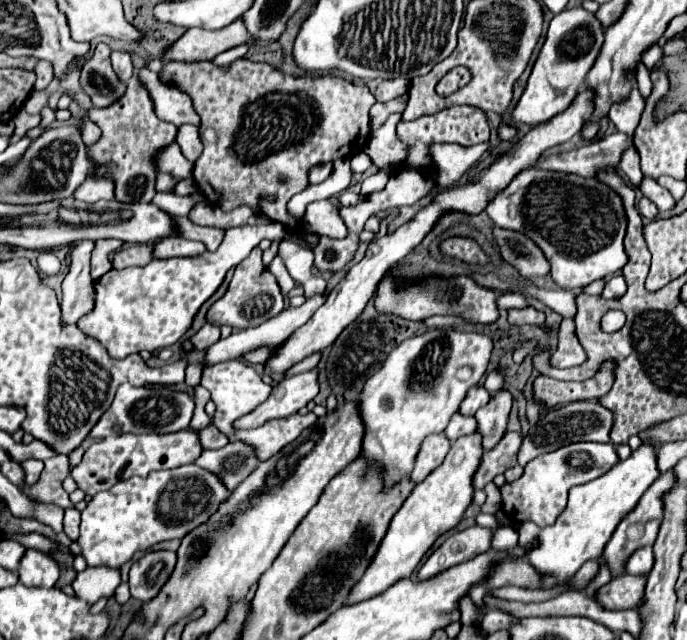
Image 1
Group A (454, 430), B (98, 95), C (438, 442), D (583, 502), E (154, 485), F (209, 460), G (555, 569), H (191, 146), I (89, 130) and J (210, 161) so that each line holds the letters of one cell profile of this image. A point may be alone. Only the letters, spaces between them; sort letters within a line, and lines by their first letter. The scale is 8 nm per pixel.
A
B
C
D G
E
F
H
I
J

